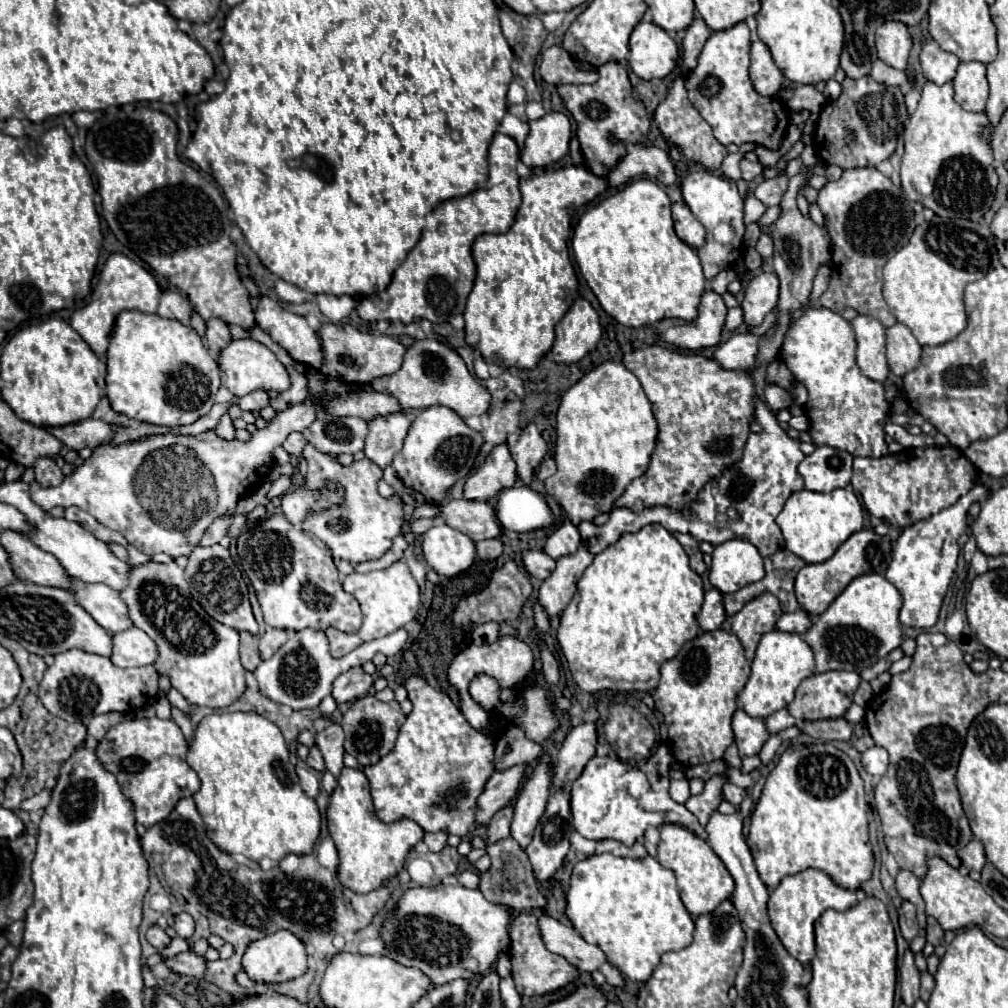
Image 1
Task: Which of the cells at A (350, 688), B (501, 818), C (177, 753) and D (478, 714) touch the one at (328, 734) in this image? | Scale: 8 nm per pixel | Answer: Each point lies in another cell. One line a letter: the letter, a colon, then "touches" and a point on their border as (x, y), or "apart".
A: apart
B: apart
C: apart
D: apart

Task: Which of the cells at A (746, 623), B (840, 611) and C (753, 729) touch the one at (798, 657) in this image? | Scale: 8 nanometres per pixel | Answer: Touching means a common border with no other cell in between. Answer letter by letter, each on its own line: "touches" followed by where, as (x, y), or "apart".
A: touches (760, 640)
B: touches (812, 652)
C: touches (748, 713)

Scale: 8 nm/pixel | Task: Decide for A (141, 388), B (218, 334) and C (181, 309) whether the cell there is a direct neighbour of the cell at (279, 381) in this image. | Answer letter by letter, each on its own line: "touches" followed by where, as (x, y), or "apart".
A: touches (220, 371)
B: touches (222, 349)
C: apart

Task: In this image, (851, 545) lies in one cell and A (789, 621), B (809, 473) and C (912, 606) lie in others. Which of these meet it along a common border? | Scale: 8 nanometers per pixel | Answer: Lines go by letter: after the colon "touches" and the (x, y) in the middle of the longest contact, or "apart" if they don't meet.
A: touches (807, 612)
B: apart
C: touches (891, 556)

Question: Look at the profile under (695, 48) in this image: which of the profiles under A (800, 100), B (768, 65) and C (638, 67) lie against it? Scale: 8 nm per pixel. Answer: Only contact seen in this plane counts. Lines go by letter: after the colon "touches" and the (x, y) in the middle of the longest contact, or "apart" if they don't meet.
A: apart
B: apart
C: touches (680, 52)

